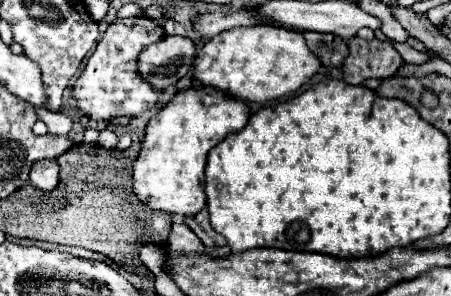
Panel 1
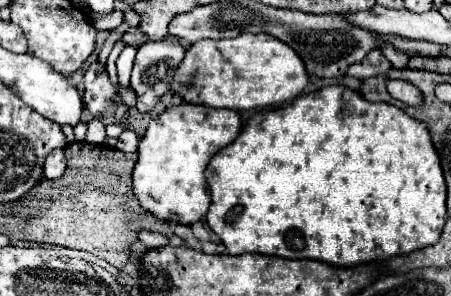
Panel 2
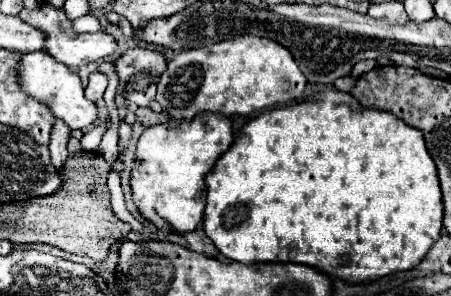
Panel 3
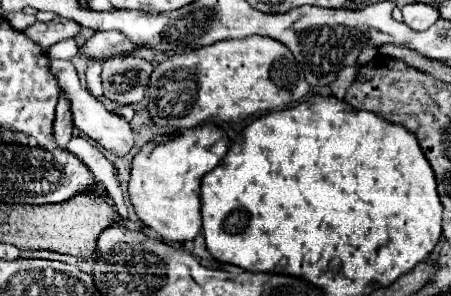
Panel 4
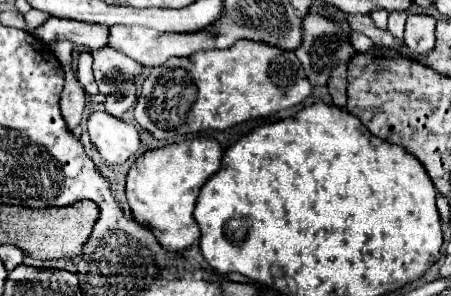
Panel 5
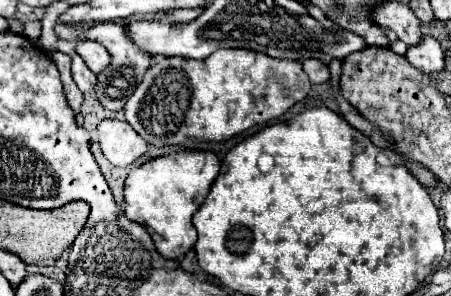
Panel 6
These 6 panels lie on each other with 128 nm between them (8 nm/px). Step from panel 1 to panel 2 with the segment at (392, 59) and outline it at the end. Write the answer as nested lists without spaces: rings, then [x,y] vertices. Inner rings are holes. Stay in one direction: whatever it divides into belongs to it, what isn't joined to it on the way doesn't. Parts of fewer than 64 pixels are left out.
[[[374,48],[366,54],[366,58],[362,62],[356,62],[356,64],[348,66],[344,76],[366,80],[366,78],[378,76],[378,74],[386,74],[390,68],[392,68],[392,64],[386,60],[386,56],[378,48]]]

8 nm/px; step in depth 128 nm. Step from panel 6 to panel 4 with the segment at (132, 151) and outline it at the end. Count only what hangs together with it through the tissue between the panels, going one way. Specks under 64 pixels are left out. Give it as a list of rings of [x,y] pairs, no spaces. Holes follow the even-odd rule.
[[[50,58],[50,72],[58,80],[58,86],[60,86],[60,90],[64,92],[64,96],[66,96],[66,100],[70,104],[70,112],[72,112],[72,118],[74,118],[74,128],[78,128],[86,136],[94,138],[96,142],[100,142],[106,150],[110,150],[116,156],[128,154],[128,150],[132,148],[132,130],[130,130],[130,124],[120,114],[108,112],[98,98],[94,98],[88,90],[84,90],[80,86],[78,74],[76,74],[76,68],[72,66],[72,62]]]

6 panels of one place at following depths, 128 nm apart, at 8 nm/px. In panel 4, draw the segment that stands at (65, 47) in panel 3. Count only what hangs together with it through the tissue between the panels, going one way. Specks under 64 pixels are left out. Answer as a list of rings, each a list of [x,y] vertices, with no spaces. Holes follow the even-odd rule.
[[[16,12],[16,14],[8,16],[8,22],[14,28],[26,28],[26,26],[30,26],[30,24],[36,22],[36,16],[30,16],[30,14],[24,14],[24,12]],[[110,30],[110,32],[94,32],[90,40],[86,40],[86,44],[78,48],[78,54],[90,62],[96,62],[96,60],[124,54],[132,48],[136,46],[122,32]]]

